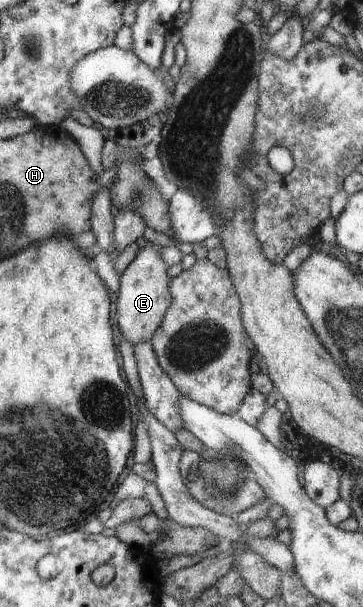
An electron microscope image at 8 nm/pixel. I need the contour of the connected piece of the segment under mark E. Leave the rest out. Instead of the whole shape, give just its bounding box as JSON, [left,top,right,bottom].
[115,241,172,347]

